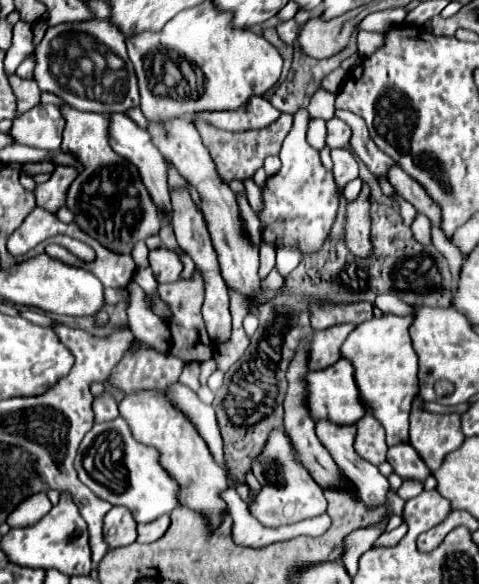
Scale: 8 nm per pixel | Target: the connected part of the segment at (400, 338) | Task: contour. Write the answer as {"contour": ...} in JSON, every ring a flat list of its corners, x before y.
{"contour":[[385,314,383,318,371,318,363,324,359,324,345,340,343,344,343,358,347,358,355,368,355,382,359,390,361,402,367,406,369,412,381,422,381,426,387,432,387,446,409,442,409,410,413,396,419,392,419,380,417,380,417,354,411,348,411,336,409,336,409,324,411,316,395,316]]}

